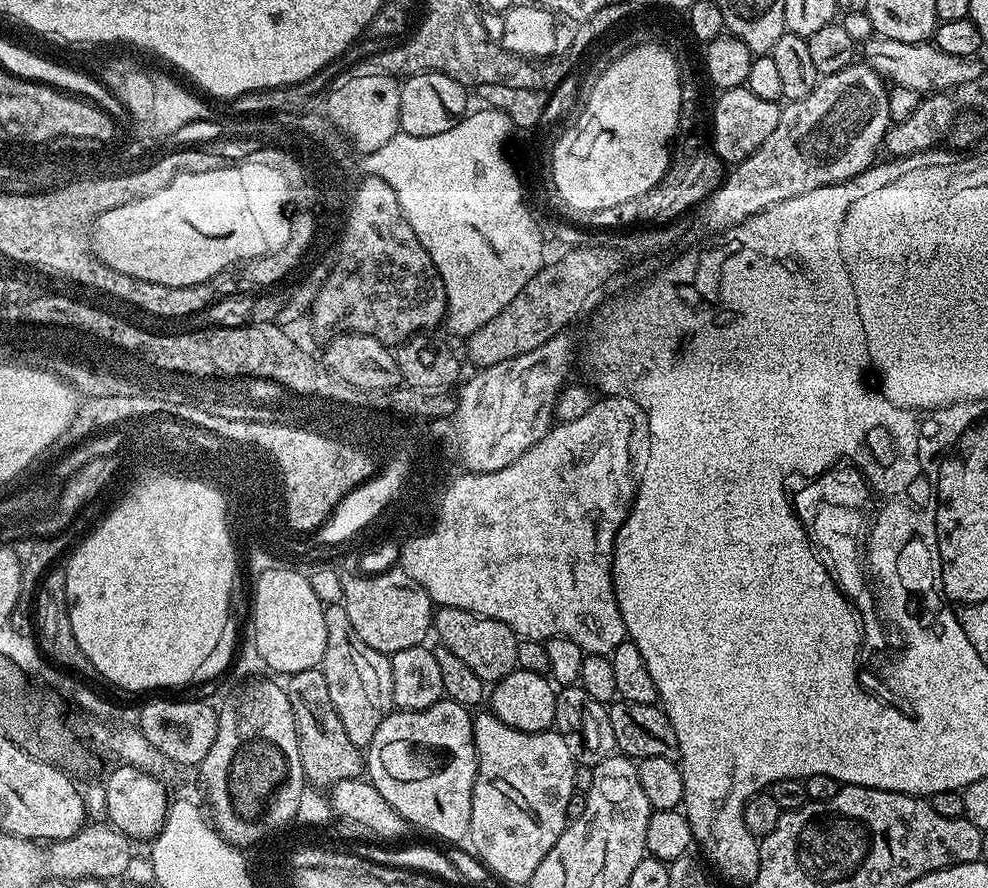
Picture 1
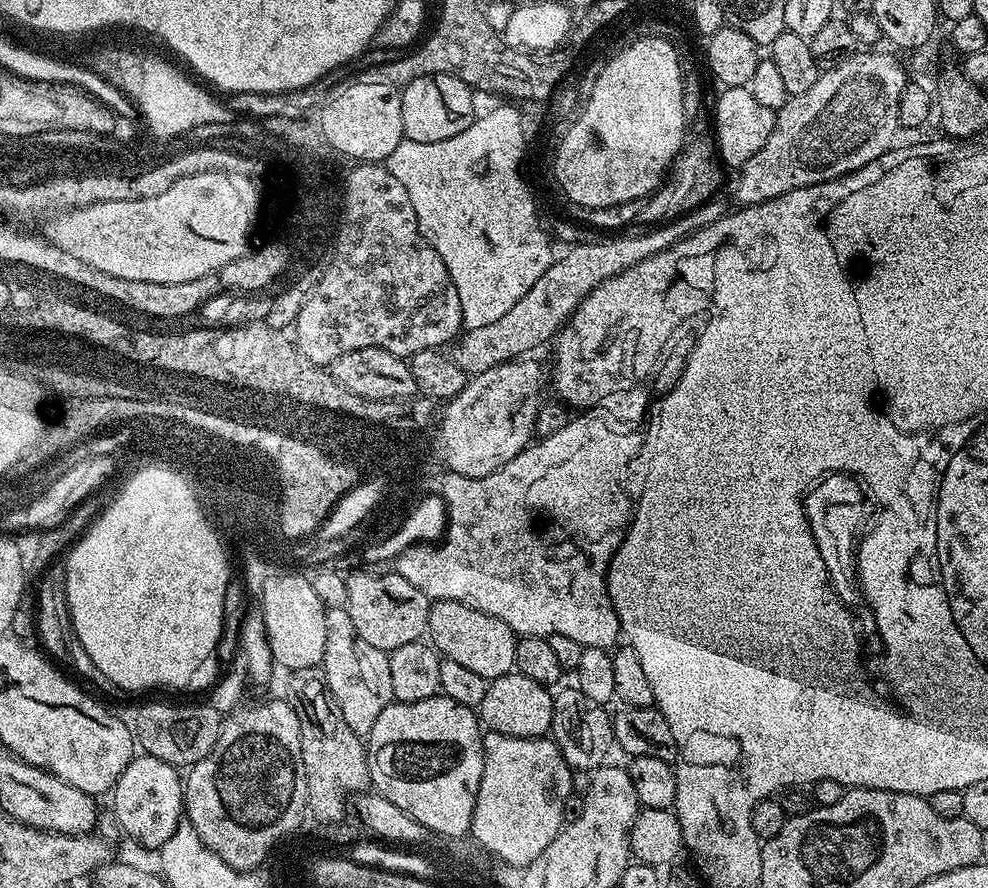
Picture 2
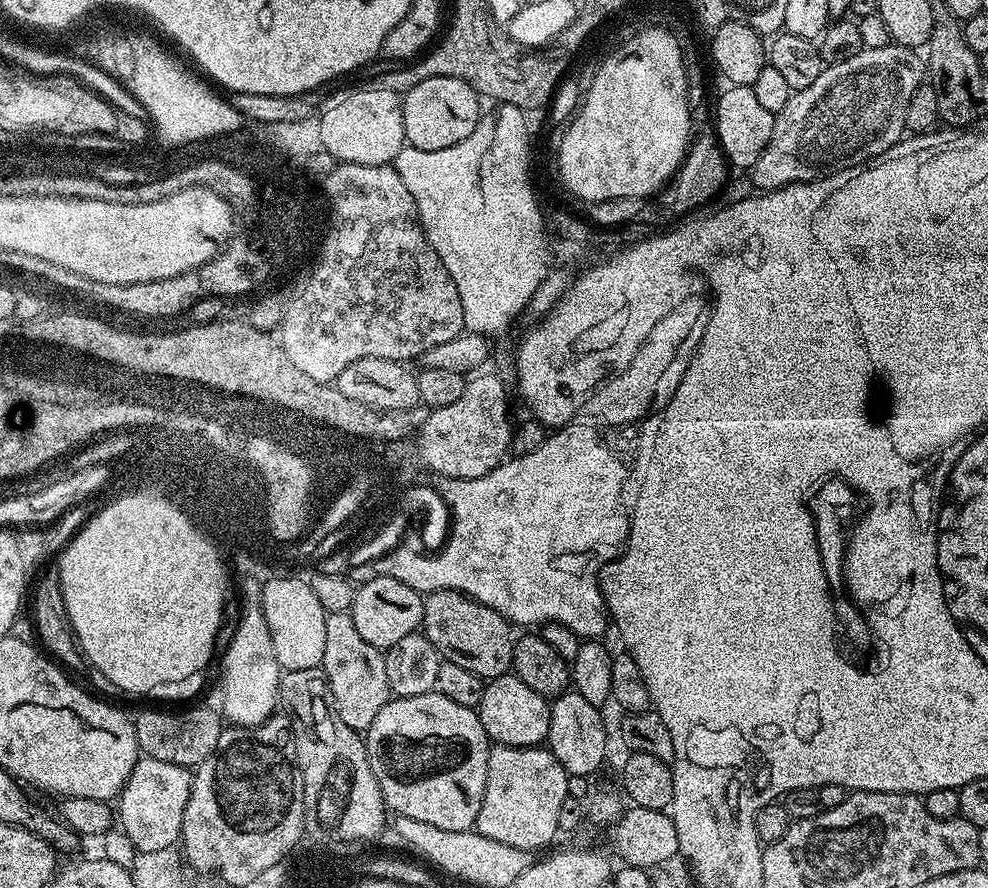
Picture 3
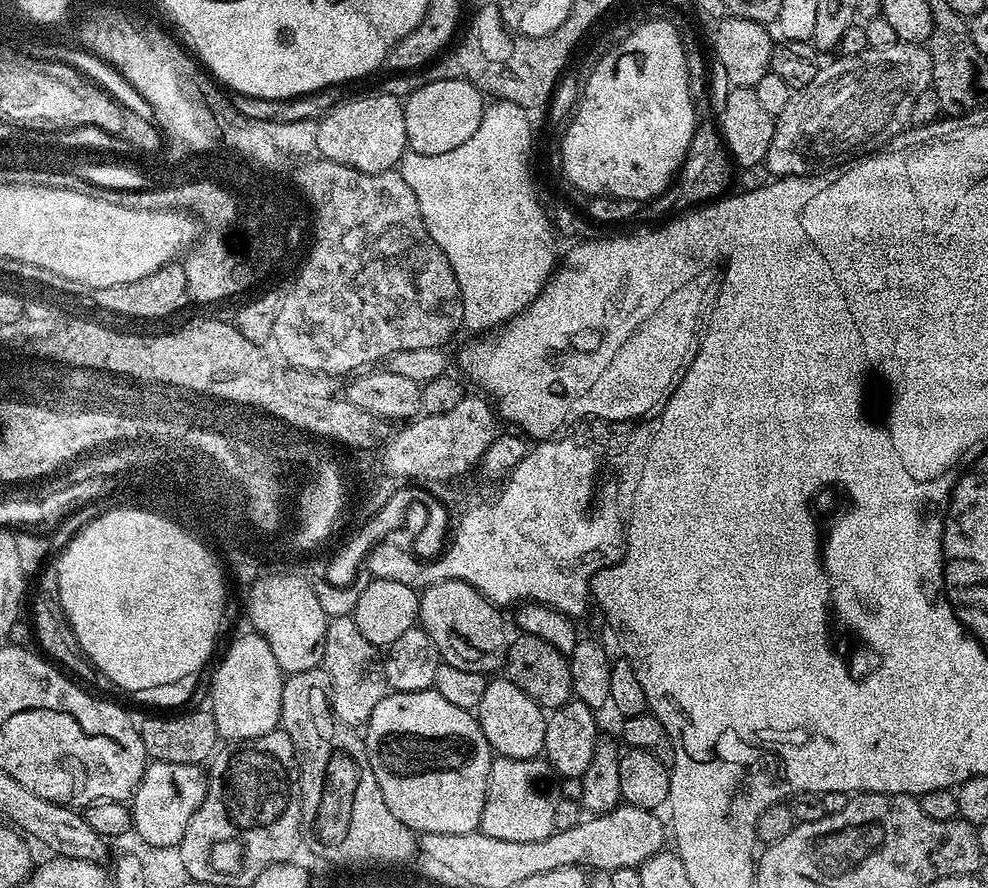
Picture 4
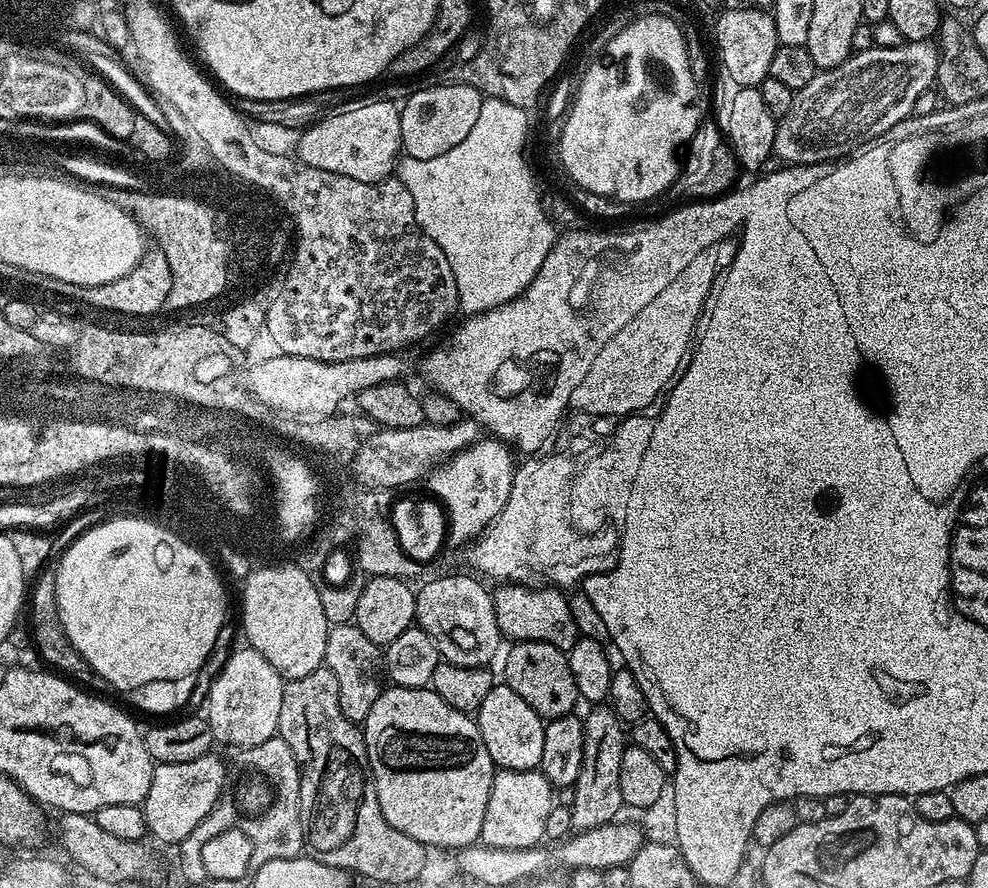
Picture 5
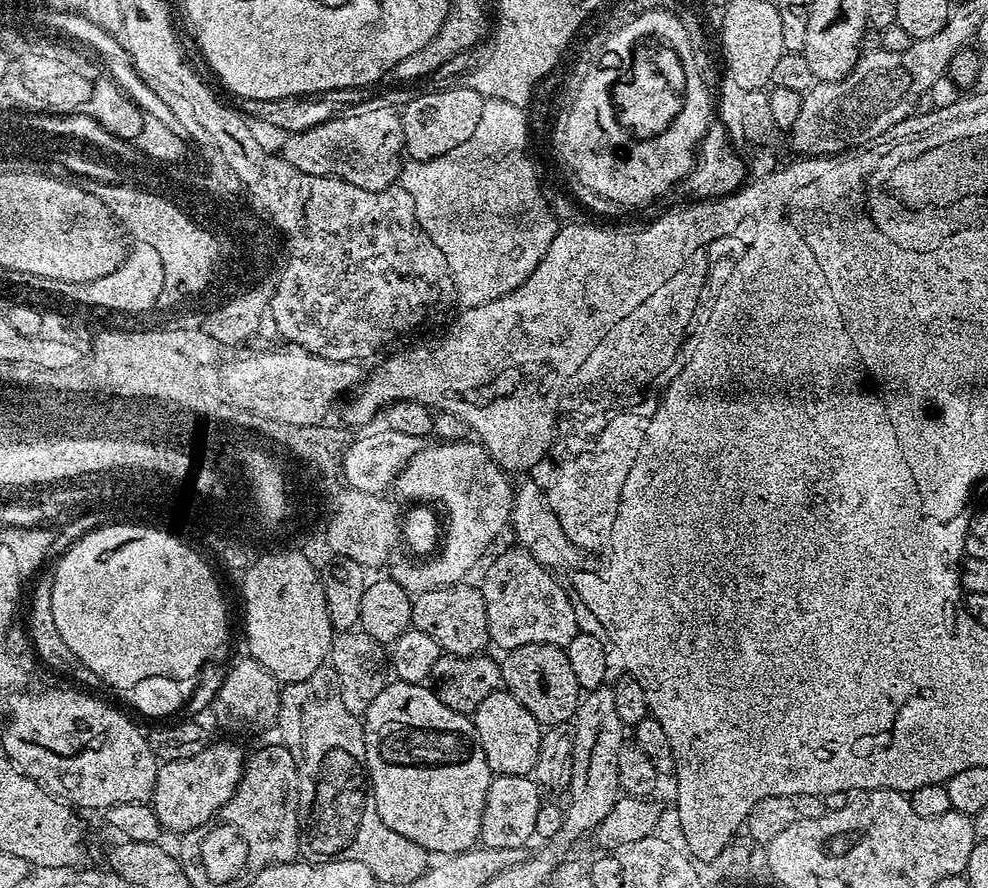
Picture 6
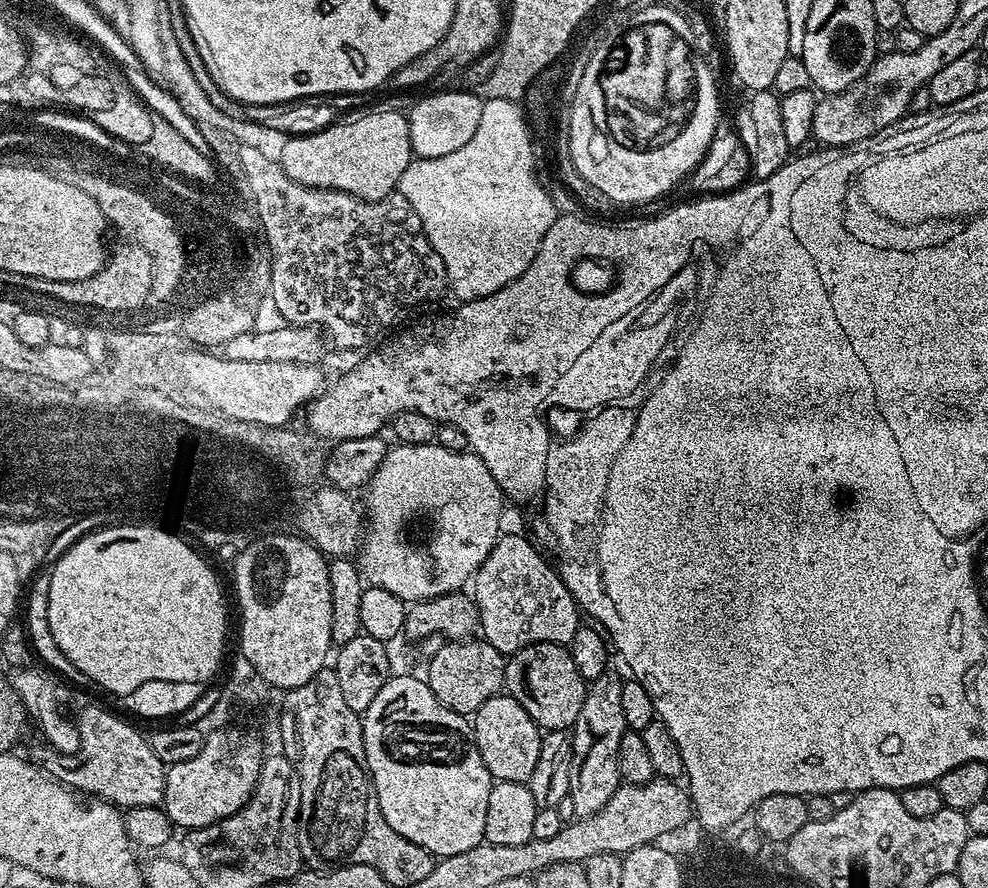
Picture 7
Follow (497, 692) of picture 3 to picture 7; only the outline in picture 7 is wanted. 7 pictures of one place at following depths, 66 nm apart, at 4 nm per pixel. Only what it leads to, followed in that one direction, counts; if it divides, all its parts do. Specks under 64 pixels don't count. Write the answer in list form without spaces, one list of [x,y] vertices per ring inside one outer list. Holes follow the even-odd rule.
[[[497,694],[474,713],[471,721],[476,734],[476,745],[482,754],[482,762],[486,762],[486,770],[490,770],[493,781],[518,782],[523,784],[534,774],[534,766],[538,766],[538,750],[542,730],[522,710],[522,706],[514,697],[507,694]]]

